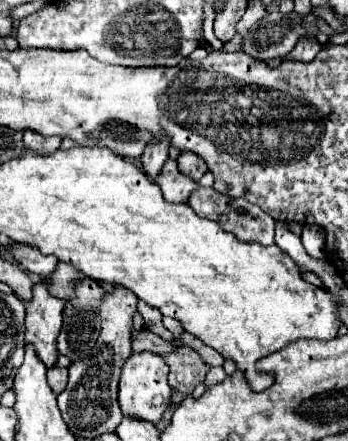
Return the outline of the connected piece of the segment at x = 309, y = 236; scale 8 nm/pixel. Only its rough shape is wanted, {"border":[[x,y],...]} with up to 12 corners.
{"border":[[303,225],[303,247],[315,259],[325,257],[325,233]]}

